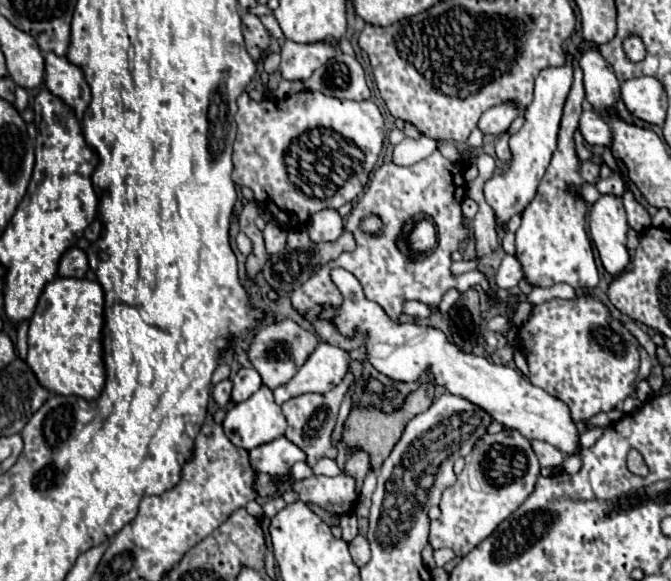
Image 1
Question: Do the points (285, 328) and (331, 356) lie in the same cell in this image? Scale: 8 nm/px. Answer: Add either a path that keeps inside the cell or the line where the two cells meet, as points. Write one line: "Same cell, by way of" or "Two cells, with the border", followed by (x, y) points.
Two cells, with the border (273, 391), (290, 382), (290, 379), (298, 373), (300, 367), (306, 363), (308, 357), (318, 348), (320, 341)

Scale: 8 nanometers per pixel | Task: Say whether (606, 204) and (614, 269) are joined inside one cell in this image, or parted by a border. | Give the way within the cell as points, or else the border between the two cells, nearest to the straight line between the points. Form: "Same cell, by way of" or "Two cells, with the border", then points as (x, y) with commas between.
Same cell, by way of (601, 226)

